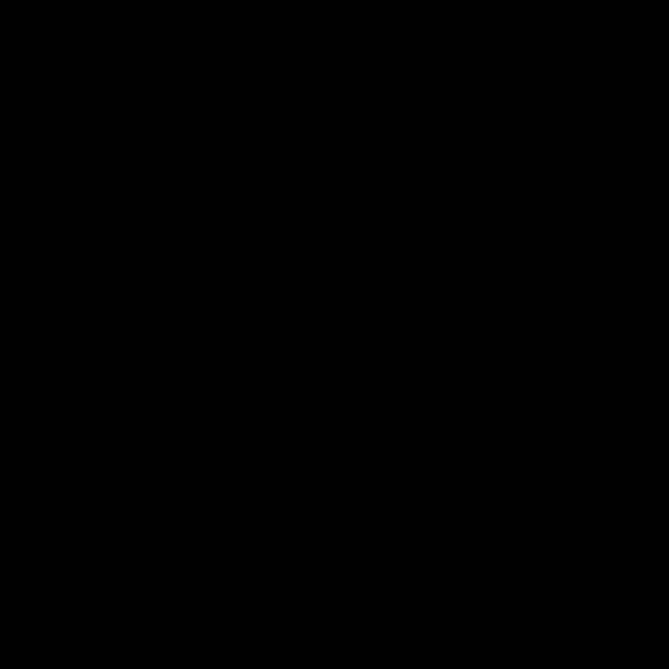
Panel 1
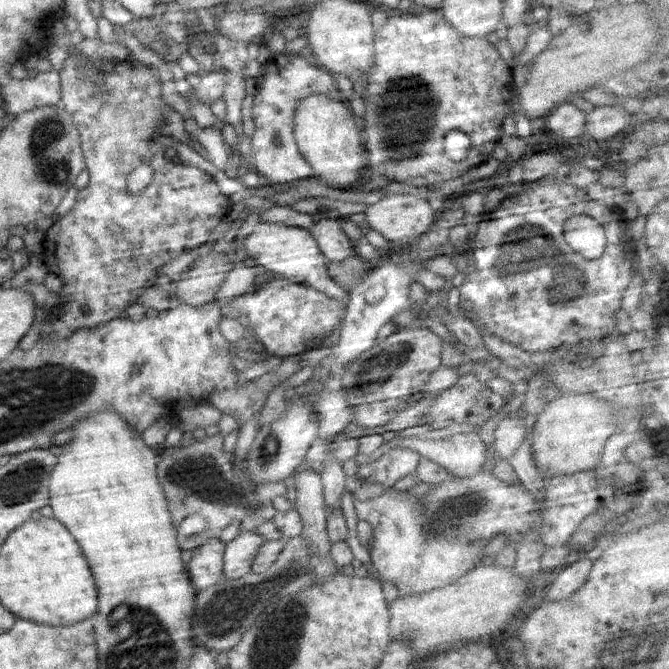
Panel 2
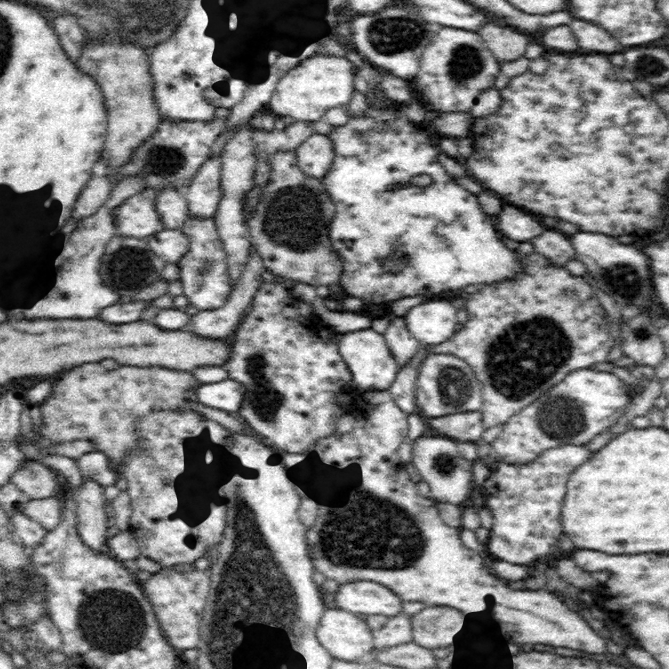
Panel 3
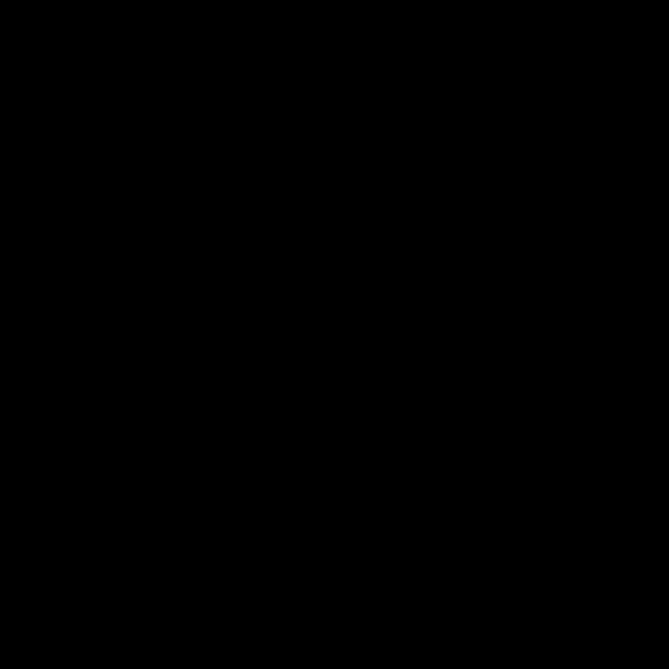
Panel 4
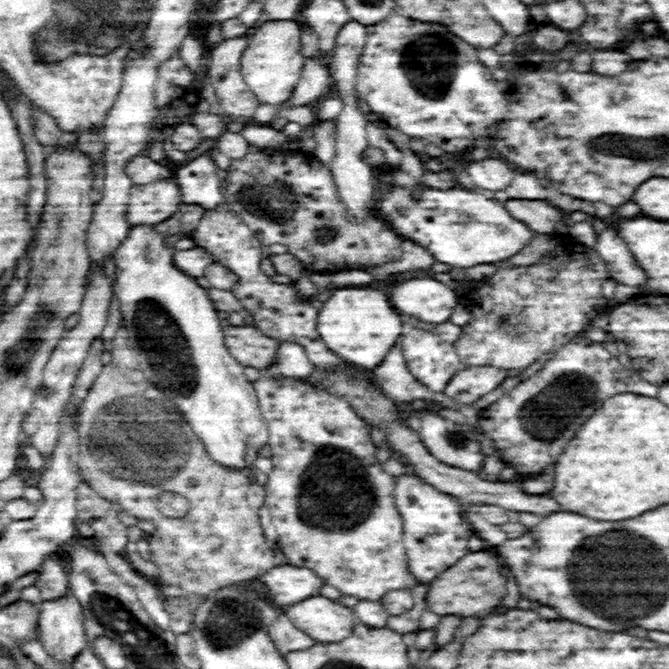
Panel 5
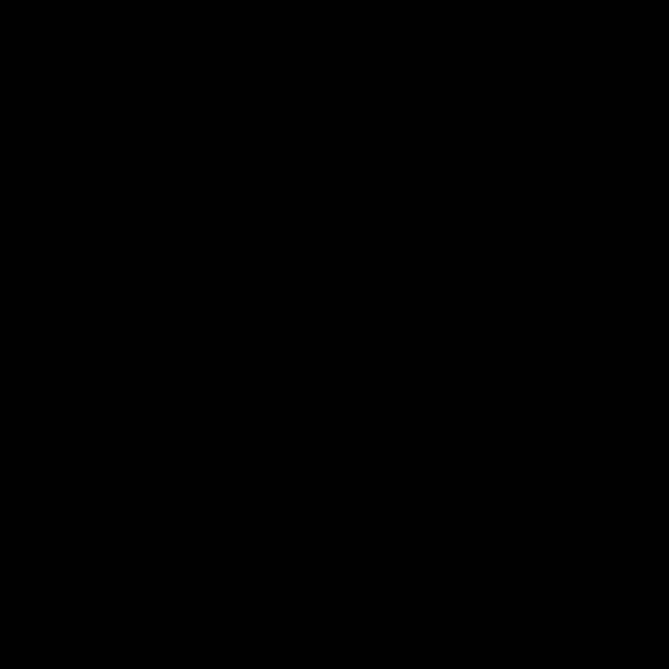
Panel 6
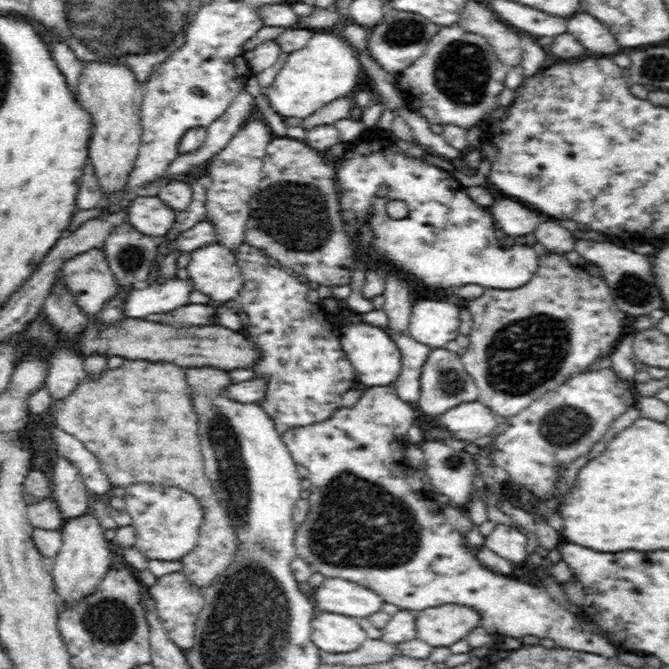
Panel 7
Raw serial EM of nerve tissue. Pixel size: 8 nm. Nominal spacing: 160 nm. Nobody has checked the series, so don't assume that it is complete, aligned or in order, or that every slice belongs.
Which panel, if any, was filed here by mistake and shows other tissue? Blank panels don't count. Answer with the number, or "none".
2

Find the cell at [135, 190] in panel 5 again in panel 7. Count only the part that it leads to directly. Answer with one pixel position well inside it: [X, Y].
[148, 215]

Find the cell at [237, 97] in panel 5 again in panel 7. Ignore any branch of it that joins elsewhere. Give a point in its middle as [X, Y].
[236, 171]

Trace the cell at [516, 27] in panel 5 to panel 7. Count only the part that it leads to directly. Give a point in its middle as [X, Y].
[536, 22]

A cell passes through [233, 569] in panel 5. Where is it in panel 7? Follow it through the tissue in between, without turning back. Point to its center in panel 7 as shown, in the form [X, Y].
[140, 420]

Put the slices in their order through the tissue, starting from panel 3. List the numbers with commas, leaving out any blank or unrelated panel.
3, 7, 5

